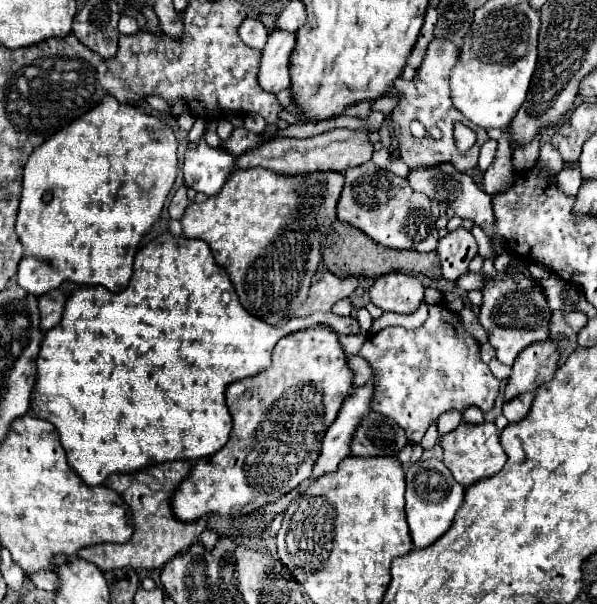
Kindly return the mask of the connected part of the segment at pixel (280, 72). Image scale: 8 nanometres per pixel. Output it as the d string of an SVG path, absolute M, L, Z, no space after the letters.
M280 29L270 31L268 43L262 51L258 83L270 93L290 89L290 53L294 51L296 35Z

